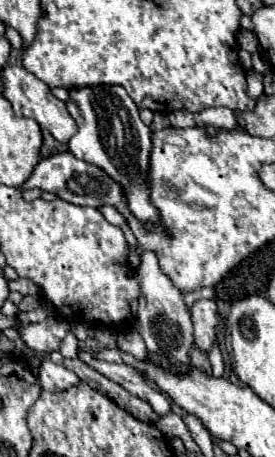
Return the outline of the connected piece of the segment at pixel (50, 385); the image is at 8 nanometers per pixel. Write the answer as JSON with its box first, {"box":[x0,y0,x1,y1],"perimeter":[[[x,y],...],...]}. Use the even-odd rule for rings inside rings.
{"box":[38,357,78,393],"perimeter":[[[48,357],[42,363],[38,379],[44,391],[54,391],[54,393],[60,393],[60,391],[66,391],[68,387],[78,385],[78,375],[74,371],[68,371],[64,365],[52,363]]]}

